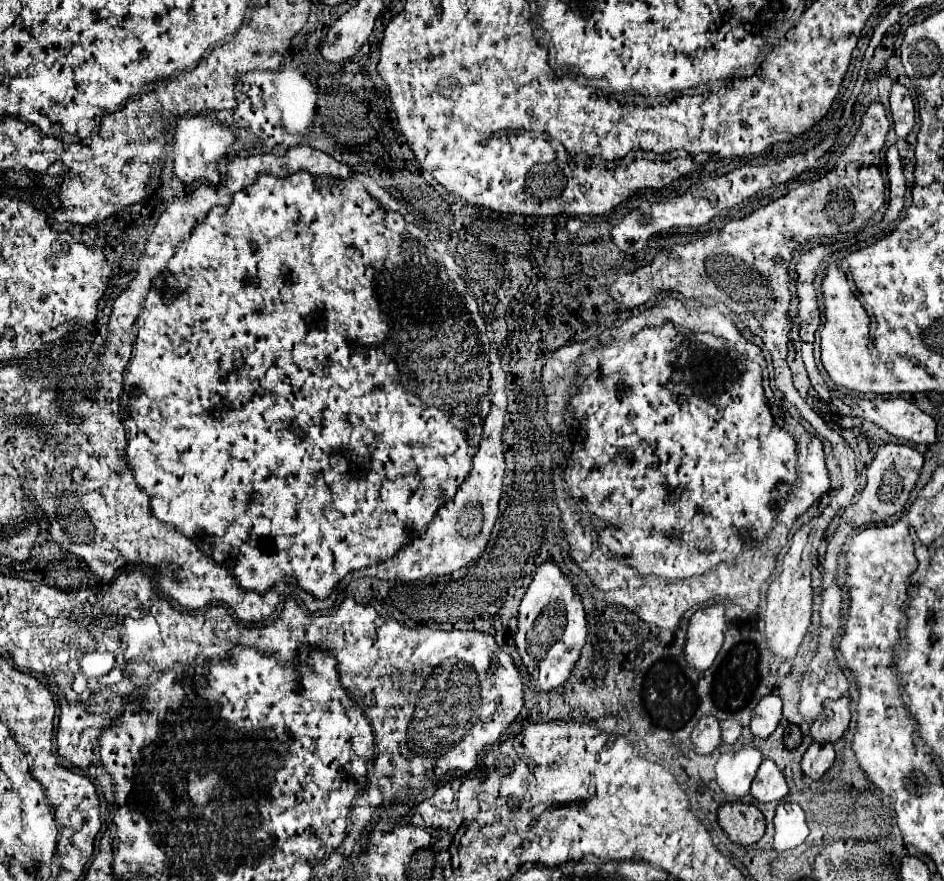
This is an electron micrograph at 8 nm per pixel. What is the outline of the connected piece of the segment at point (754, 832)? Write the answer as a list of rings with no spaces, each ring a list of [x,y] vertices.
[[[726,802],[718,808],[718,824],[734,844],[756,844],[766,830],[764,814],[748,802]]]

